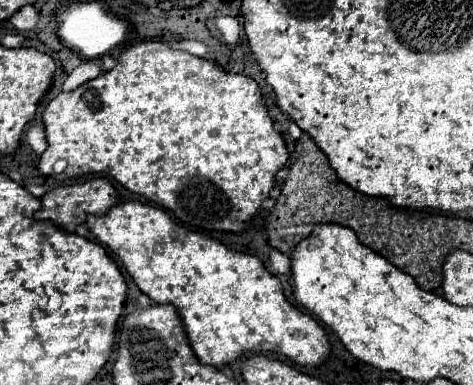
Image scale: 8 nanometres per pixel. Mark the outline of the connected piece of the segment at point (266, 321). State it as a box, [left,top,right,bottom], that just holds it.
[86,200,330,366]

